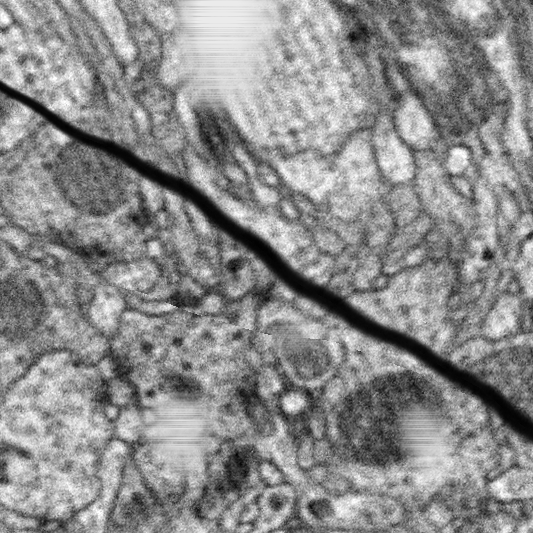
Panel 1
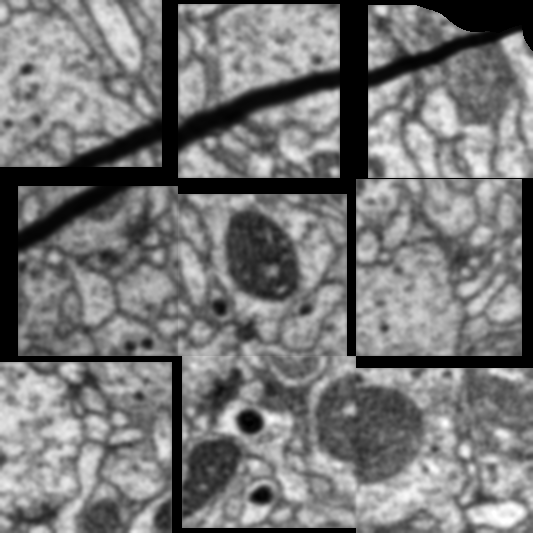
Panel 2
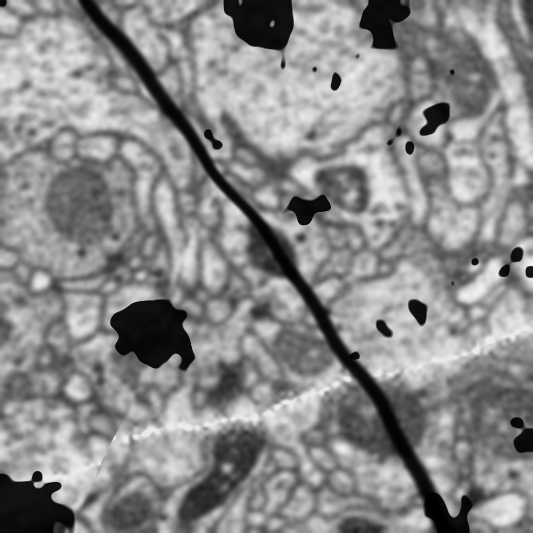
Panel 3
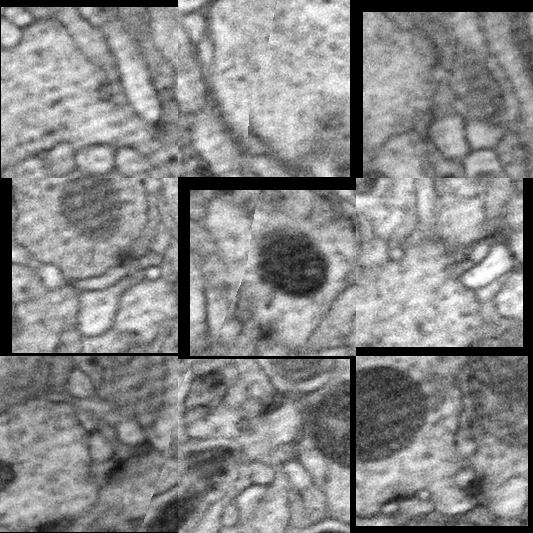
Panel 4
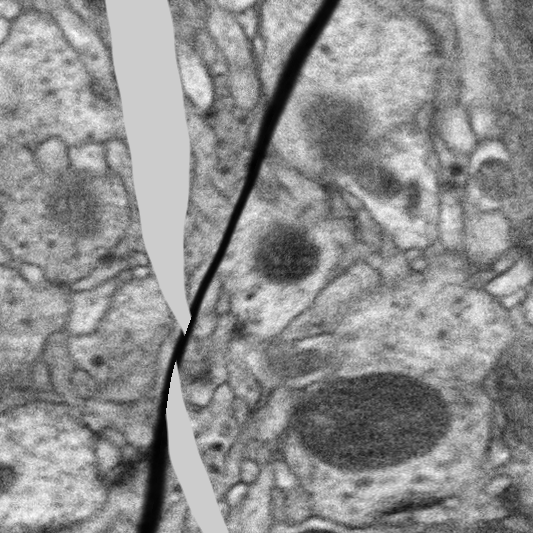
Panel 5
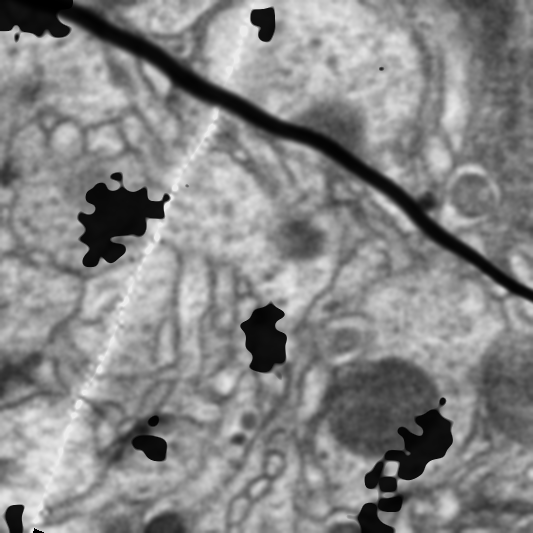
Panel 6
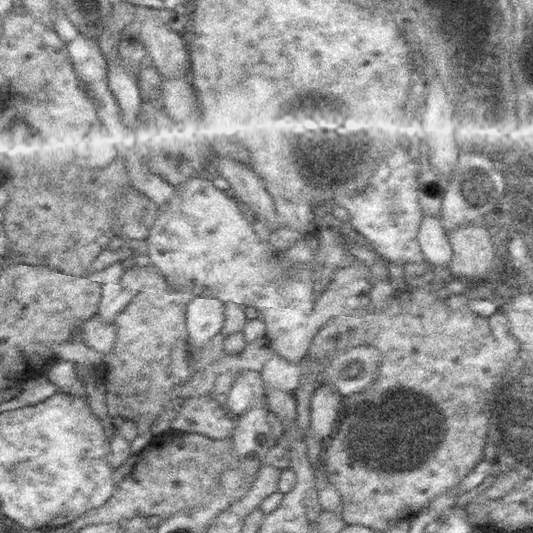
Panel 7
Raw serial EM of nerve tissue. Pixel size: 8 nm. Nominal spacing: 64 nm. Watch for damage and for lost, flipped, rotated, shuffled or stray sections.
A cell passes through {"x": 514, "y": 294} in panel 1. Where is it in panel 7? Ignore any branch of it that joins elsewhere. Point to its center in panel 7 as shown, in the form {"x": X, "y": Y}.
{"x": 532, "y": 325}

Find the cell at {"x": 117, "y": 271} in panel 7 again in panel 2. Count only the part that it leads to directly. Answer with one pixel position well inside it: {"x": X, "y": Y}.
{"x": 98, "y": 294}

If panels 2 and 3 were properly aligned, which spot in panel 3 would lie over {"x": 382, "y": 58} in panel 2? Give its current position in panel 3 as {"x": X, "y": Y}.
{"x": 347, "y": 30}

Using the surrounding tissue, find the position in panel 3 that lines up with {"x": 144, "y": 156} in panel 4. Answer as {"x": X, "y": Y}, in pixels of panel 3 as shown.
{"x": 145, "y": 146}

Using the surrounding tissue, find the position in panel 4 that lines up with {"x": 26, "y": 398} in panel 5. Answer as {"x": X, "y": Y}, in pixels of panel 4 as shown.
{"x": 27, "y": 397}

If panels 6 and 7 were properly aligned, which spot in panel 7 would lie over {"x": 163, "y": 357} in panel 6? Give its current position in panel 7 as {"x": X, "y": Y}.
{"x": 176, "y": 373}

